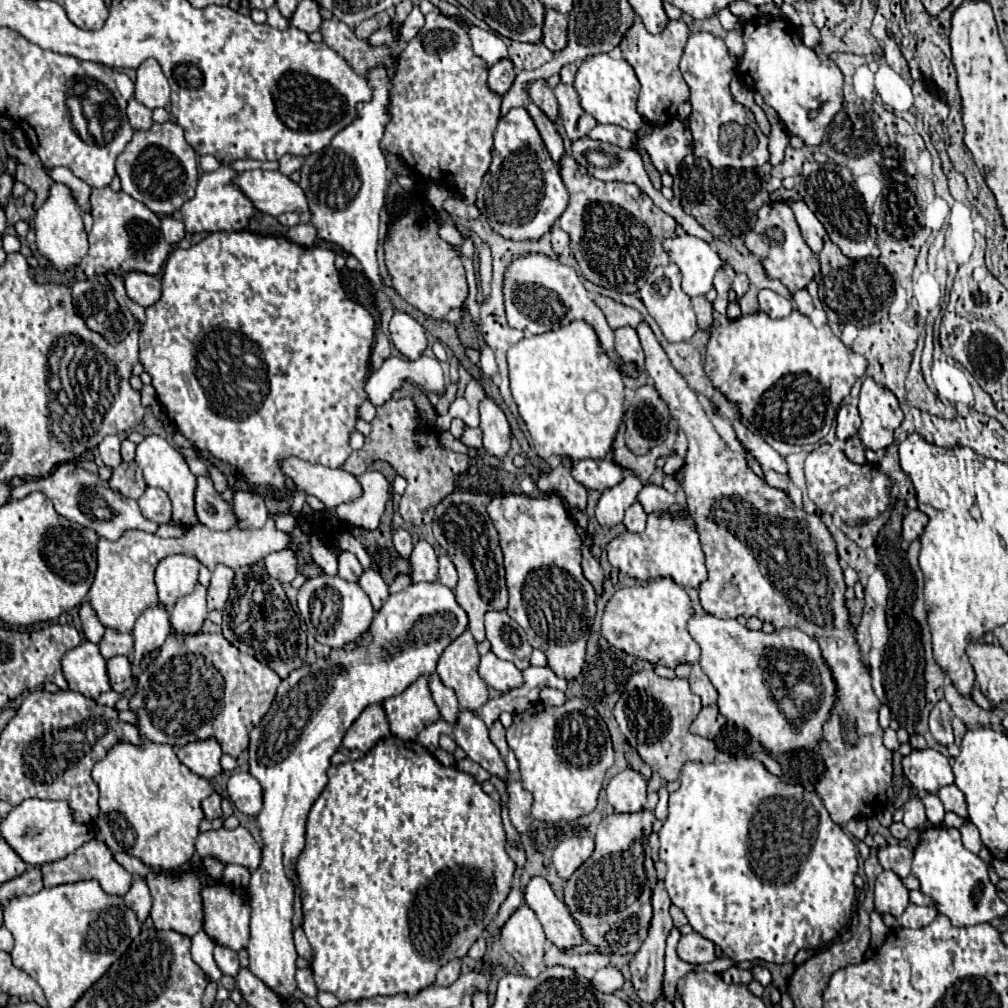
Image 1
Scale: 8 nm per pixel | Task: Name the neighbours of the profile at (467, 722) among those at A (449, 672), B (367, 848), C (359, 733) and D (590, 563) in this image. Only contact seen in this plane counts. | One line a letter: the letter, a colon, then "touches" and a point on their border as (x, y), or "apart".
A: touches (469, 710)
B: touches (424, 746)
C: apart
D: apart

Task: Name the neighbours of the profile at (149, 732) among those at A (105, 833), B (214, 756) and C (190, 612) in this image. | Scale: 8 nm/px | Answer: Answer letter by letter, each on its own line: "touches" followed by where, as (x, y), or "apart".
A: touches (159, 743)
B: touches (203, 740)
C: touches (186, 633)

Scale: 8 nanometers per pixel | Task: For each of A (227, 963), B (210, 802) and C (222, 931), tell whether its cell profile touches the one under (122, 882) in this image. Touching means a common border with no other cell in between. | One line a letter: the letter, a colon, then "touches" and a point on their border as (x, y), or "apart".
A: apart
B: apart
C: apart

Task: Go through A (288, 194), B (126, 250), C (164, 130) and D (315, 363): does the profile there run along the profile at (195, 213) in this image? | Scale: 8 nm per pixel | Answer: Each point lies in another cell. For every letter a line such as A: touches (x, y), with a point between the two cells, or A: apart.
A: touches (245, 193)
B: apart
C: touches (194, 191)
D: touches (228, 231)

